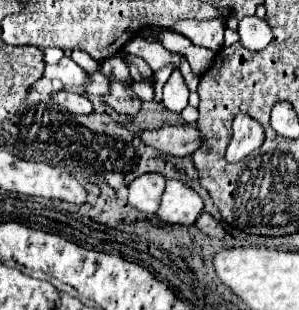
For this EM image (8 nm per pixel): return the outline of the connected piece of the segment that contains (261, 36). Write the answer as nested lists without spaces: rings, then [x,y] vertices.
[[[252,16],[252,18],[244,18],[240,20],[238,26],[238,34],[240,34],[240,42],[244,48],[248,50],[262,50],[268,46],[268,42],[272,40],[272,30],[266,24],[266,20]]]

